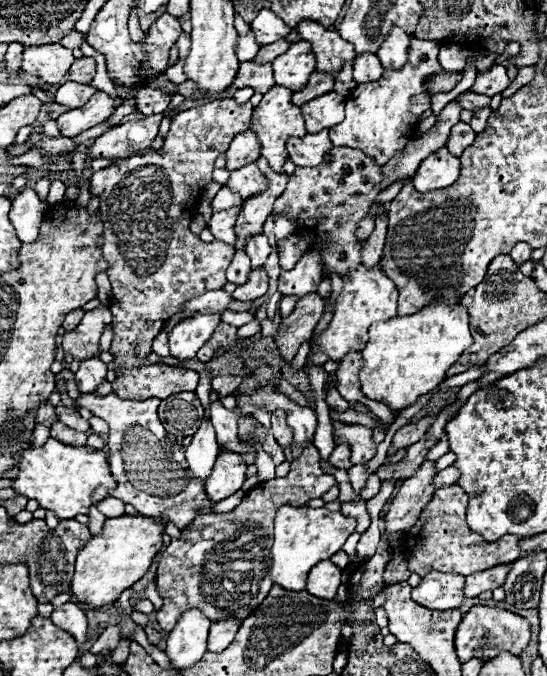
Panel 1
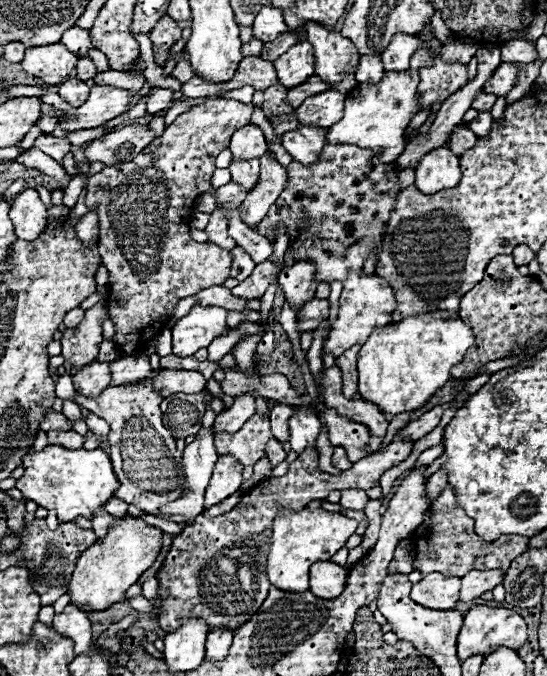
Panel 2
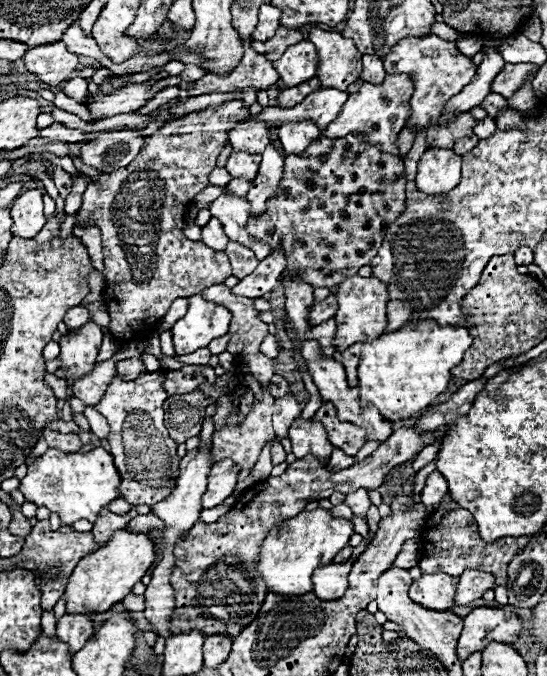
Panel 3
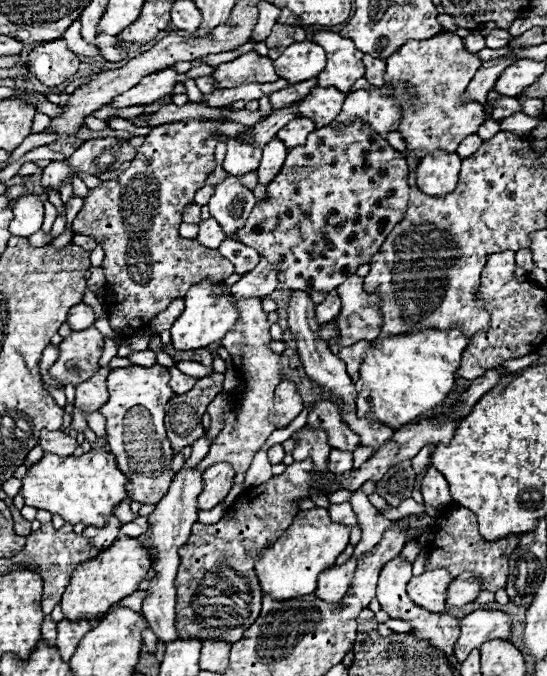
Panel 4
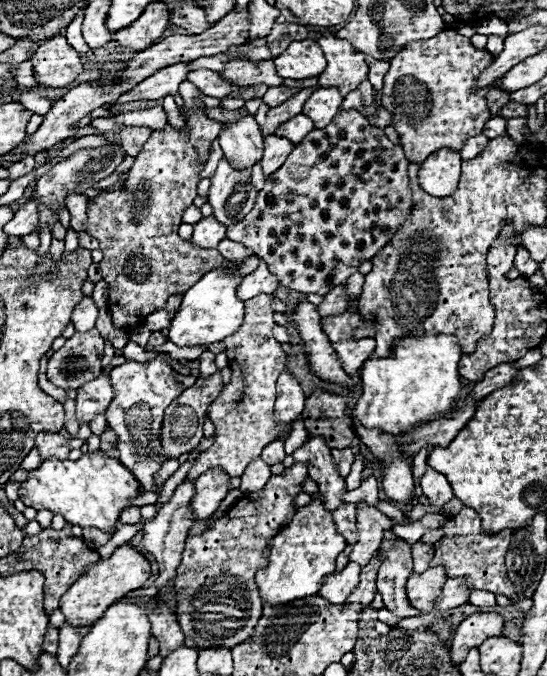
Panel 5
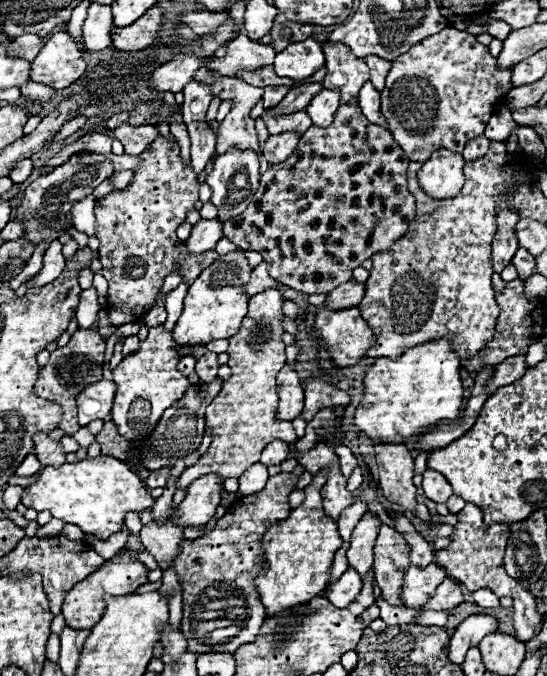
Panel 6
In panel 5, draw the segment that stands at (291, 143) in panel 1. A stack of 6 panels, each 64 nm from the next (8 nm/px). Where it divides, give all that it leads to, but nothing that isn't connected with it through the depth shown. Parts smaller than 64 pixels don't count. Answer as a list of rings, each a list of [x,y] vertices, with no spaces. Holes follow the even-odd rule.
[[[298,114],[290,122],[284,122],[274,134],[288,138],[292,144],[298,144],[302,142],[302,138],[306,138],[310,130],[314,130],[314,122],[310,122],[310,118],[306,118],[304,114]]]

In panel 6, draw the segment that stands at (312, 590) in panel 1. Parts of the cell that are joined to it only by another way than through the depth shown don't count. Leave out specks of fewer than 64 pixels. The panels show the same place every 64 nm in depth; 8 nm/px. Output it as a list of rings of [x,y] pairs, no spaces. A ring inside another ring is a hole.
[[[348,568],[338,580],[330,582],[326,588],[326,598],[336,606],[336,608],[346,608],[354,598],[358,596],[358,590],[362,588],[362,578],[354,568]]]

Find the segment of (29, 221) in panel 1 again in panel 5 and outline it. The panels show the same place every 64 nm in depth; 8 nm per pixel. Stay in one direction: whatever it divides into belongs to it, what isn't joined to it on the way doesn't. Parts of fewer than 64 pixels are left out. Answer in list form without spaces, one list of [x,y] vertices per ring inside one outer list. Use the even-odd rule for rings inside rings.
[[[28,200],[28,202],[20,204],[14,218],[6,224],[4,232],[8,236],[18,236],[18,238],[28,236],[38,228],[38,220],[40,220],[38,218],[38,204],[34,200]]]

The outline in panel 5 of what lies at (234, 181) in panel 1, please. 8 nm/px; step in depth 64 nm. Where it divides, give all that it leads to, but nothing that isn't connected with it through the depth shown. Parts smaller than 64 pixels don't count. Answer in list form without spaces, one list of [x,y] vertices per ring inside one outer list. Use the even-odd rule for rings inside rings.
[[[252,116],[242,118],[240,122],[226,122],[226,130],[218,136],[224,158],[236,168],[246,170],[262,158],[264,140],[260,136],[260,126]]]

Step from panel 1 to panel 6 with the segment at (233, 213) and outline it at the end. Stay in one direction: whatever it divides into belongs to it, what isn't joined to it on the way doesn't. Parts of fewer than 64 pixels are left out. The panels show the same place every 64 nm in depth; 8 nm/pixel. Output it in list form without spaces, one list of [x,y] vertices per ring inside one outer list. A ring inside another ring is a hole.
[[[212,218],[212,220],[200,220],[192,226],[192,234],[186,240],[186,246],[190,252],[200,254],[216,248],[216,242],[222,238],[222,222]]]

